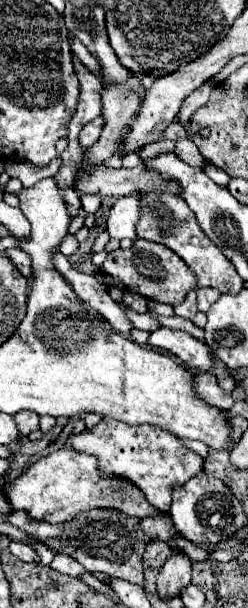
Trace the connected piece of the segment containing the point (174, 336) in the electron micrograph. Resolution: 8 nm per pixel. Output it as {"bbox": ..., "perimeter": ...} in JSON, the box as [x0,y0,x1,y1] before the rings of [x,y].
{"bbox":[148,327,212,371],"perimeter":[[[158,327],[156,331],[150,331],[148,343],[152,347],[164,349],[172,355],[176,355],[186,367],[200,369],[200,371],[212,371],[212,359],[210,359],[210,347],[196,341],[192,335],[184,331],[174,331],[168,327]]]}

